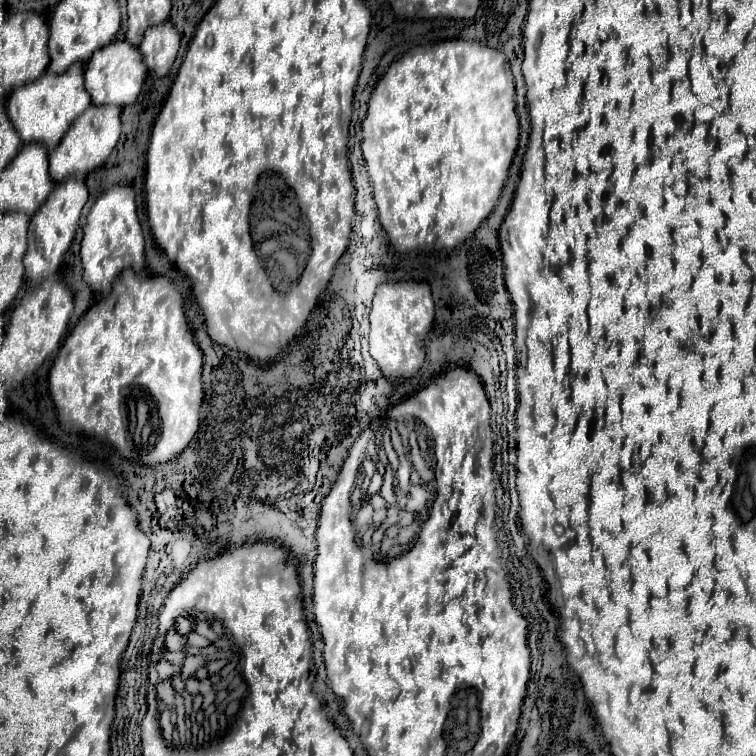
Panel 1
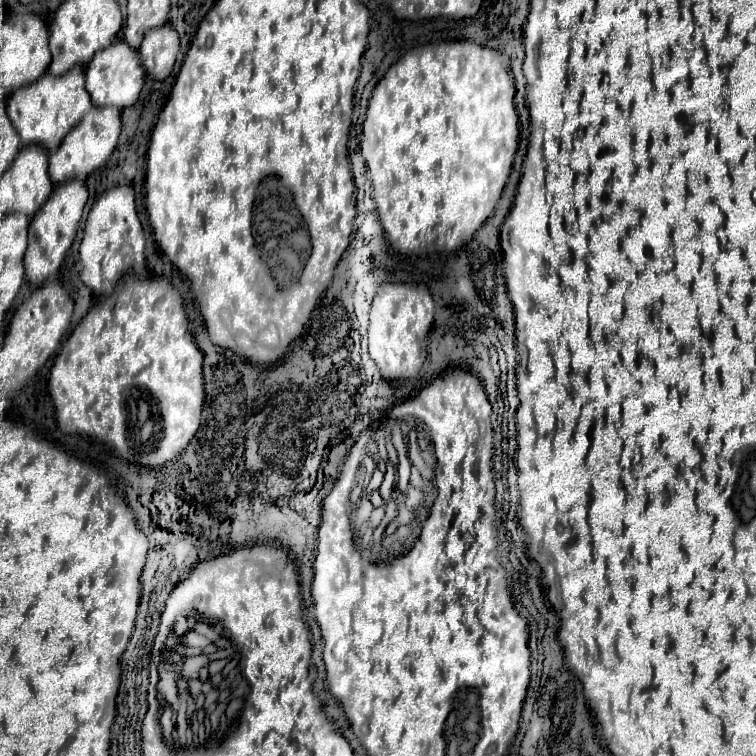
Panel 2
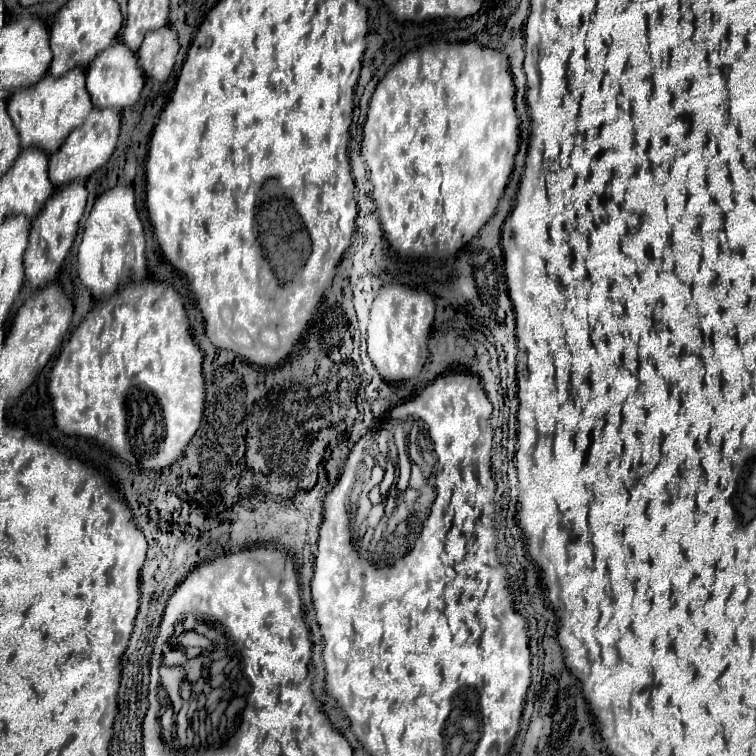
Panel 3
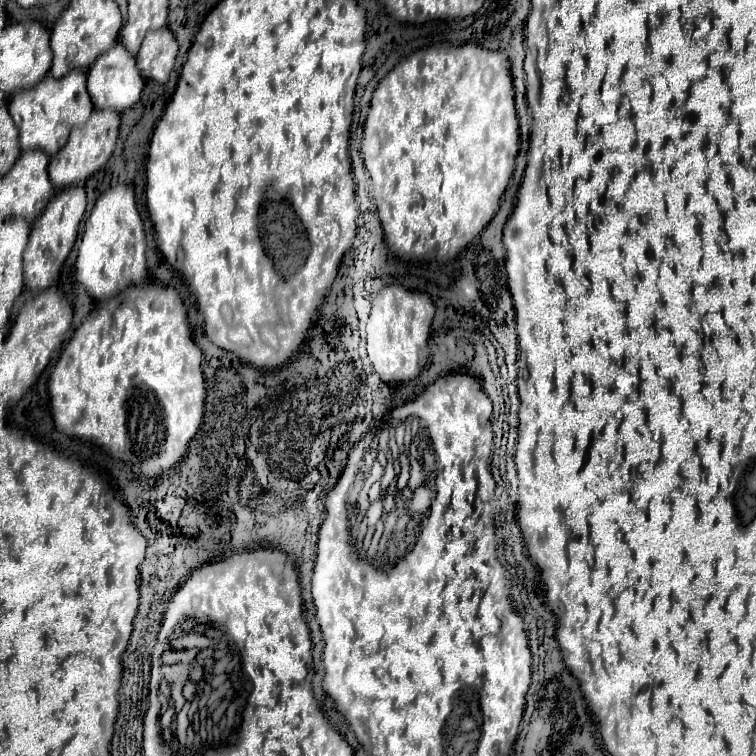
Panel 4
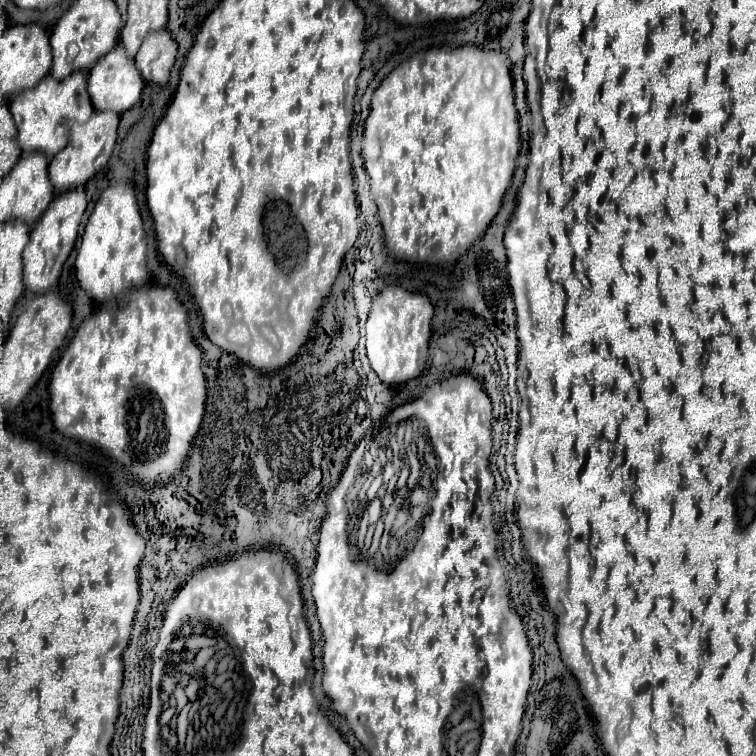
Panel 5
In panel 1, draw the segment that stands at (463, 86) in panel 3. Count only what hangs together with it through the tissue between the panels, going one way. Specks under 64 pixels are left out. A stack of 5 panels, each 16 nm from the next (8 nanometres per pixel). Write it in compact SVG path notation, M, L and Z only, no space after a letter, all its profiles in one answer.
M460 38L431 42L417 46L404 54L400 60L396 60L388 72L378 80L372 98L368 102L368 114L362 122L362 156L366 160L366 168L374 186L374 200L378 206L378 218L382 228L388 234L388 240L396 252L452 252L456 246L460 246L464 240L472 238L476 228L492 214L492 208L496 206L496 200L500 198L504 180L508 178L508 170L512 166L516 148L518 148L518 136L520 136L520 124L514 108L514 78L510 72L508 58L502 52L496 52L494 48L480 46L478 42L470 42Z

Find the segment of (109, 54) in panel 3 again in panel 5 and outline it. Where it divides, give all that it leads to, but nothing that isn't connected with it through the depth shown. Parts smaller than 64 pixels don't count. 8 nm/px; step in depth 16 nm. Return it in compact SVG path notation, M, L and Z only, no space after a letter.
M116 46L110 54L106 54L100 60L100 64L96 64L88 74L88 94L94 104L94 110L112 110L122 114L140 100L142 88L144 88L144 80L136 70L134 60L126 56L122 46Z

